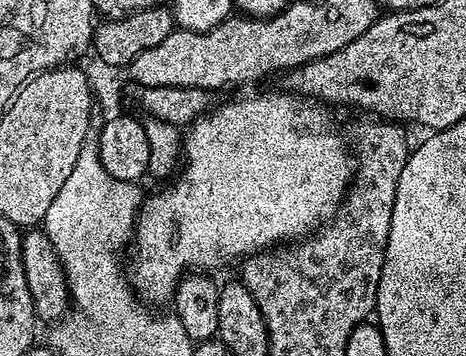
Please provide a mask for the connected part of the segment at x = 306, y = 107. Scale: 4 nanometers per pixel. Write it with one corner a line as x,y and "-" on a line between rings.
279,92
280,94
256,94
253,98
240,98
237,102
228,102
225,106
217,105
203,114
197,122
187,127
182,138
184,146
184,171
180,179
173,186
160,190
157,194
149,193
145,197
144,205
140,207
140,217
134,227
134,247
136,255
132,258
132,270
130,266
130,280
136,292
147,302
173,301
176,286
180,279
189,272
216,272
219,266
228,266
239,263
252,254
258,254
261,250
275,247
277,244
288,244
293,240
303,240
313,232
320,229
325,222
336,213
348,187
354,177
354,162
348,159
348,150
336,131
336,122
332,119
333,111
325,103
317,102
314,98
301,98
300,95
291,92

